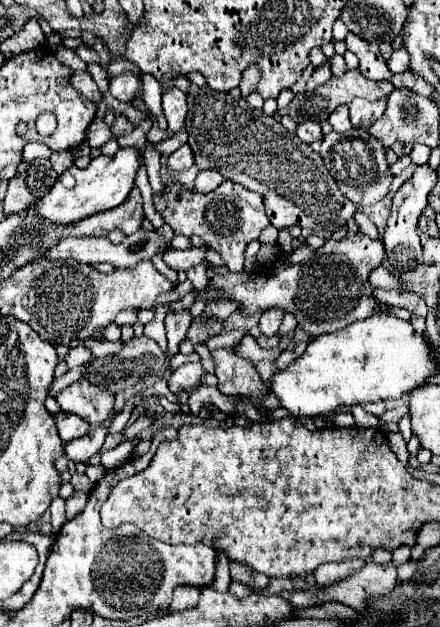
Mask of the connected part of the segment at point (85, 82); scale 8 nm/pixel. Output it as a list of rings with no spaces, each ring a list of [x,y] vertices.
[[[74,71],[72,75],[70,75],[70,83],[72,83],[72,87],[76,89],[76,91],[80,91],[86,99],[90,99],[92,103],[100,103],[102,101],[102,93],[100,93],[100,89],[96,87],[96,83],[94,83],[94,79],[90,77],[90,73],[88,71]]]

